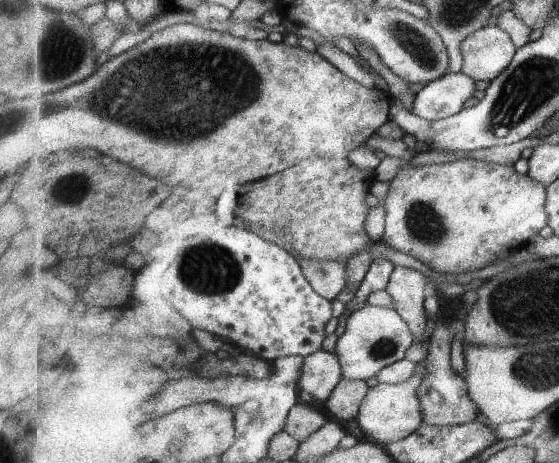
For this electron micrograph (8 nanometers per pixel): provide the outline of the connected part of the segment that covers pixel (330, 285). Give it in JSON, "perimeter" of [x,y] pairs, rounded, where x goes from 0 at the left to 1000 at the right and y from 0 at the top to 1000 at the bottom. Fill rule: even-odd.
{"perimeter":[[[533,557],[544,572],[546,592],[565,622],[589,648],[601,644],[624,613],[624,568],[599,562],[564,562],[564,557]]]}

